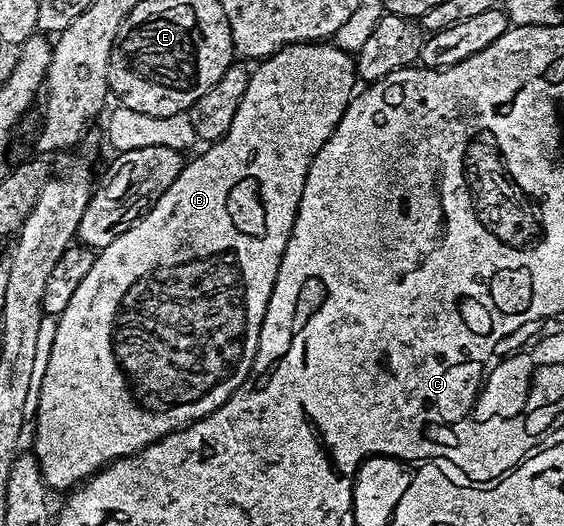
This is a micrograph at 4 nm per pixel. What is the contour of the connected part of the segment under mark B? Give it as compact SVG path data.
M303 41L300 43L289 43L280 48L278 51L273 51L259 64L260 67L251 72L248 76L248 84L246 91L234 113L234 119L230 121L230 127L220 139L215 140L197 159L189 158L184 164L184 168L178 177L174 177L174 183L168 189L160 192L156 196L153 204L148 211L138 222L132 224L130 229L126 229L126 233L122 233L114 241L110 241L110 245L99 248L94 265L90 265L90 273L86 273L86 277L82 277L82 285L78 285L78 289L74 289L74 297L70 297L70 305L66 305L66 309L55 320L56 332L52 335L52 348L48 351L48 364L44 367L44 380L40 383L40 404L36 407L36 448L34 454L36 462L40 465L40 470L43 474L45 484L49 488L68 487L72 489L81 481L87 480L89 477L96 474L102 467L107 467L108 464L116 459L125 459L128 455L135 455L137 451L141 451L143 447L150 446L151 443L156 443L163 435L169 435L171 431L178 431L181 427L186 427L193 423L195 419L200 419L204 415L210 414L214 409L218 409L223 403L233 394L238 388L244 384L244 379L248 376L249 364L245 361L252 360L258 349L258 337L260 336L260 326L264 320L266 313L266 305L270 299L270 293L274 287L278 265L282 261L282 253L286 249L286 241L292 232L292 226L296 220L296 210L300 204L302 197L302 189L306 185L306 173L310 169L313 157L318 153L318 149L322 149L322 145L326 145L326 141L334 133L334 129L338 125L338 121L344 116L344 110L348 104L352 102L354 88L352 86L358 83L356 73L356 64L351 54L347 55L340 47L331 47L331 42L328 41Z

